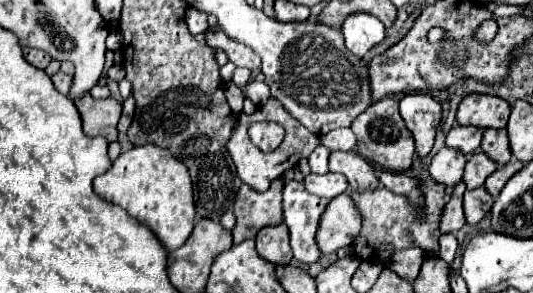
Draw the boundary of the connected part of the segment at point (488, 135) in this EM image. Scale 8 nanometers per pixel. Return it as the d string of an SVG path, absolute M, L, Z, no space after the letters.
M487 128L483 132L481 140L481 150L499 166L507 164L511 160L511 150L509 150L509 138L505 130L493 130Z

